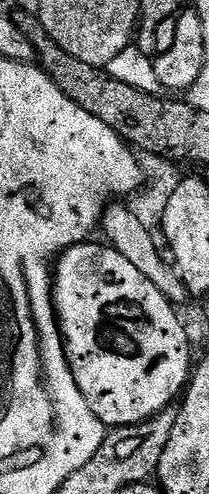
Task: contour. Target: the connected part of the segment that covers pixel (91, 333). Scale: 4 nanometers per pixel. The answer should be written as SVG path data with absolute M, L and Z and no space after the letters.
M93 240L80 242L79 245L73 246L56 259L53 276L53 309L57 312L57 324L61 328L61 340L65 344L65 355L69 361L71 372L75 376L75 384L79 384L79 392L83 392L91 412L95 412L95 416L99 416L99 420L106 428L134 426L153 418L160 410L170 409L182 397L191 377L189 334L185 331L180 316L173 311L176 310L174 303L169 302L167 296L163 296L163 292L159 292L159 288L155 288L155 284L151 284L151 280L147 280L147 276L143 276L143 272L138 272L124 256L119 256L119 252L112 246L108 244L96 246L95 243L96 241Z

